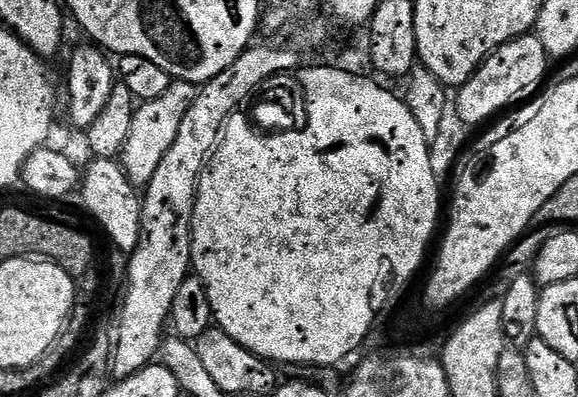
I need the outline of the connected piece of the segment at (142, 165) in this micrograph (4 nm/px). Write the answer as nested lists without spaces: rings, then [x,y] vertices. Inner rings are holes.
[[[189,79],[181,80],[185,81],[174,80],[161,95],[150,101],[140,102],[137,106],[131,131],[119,154],[122,168],[137,187],[148,185],[151,175],[155,175],[155,167],[159,167],[163,155],[167,155],[167,150],[171,148],[171,143],[175,143],[175,135],[179,135],[183,115],[187,115],[187,107],[191,107],[195,92],[195,85],[192,85],[194,82]]]

